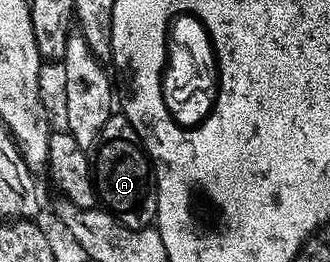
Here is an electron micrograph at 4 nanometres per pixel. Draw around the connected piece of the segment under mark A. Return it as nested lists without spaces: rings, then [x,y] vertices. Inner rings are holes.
[[[113,113],[106,126],[102,126],[100,140],[94,149],[94,192],[99,203],[116,216],[122,226],[153,227],[156,218],[156,177],[152,161],[134,126],[130,126],[123,113]]]

